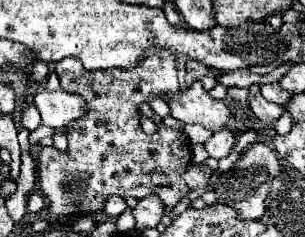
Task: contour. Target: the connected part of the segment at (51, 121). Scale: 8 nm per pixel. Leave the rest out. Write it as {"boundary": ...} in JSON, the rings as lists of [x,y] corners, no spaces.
{"boundary":[[[63,89],[59,91],[41,91],[33,99],[37,111],[41,113],[43,125],[61,129],[69,121],[79,119],[81,115],[87,113],[87,105],[79,95],[65,93]]]}

